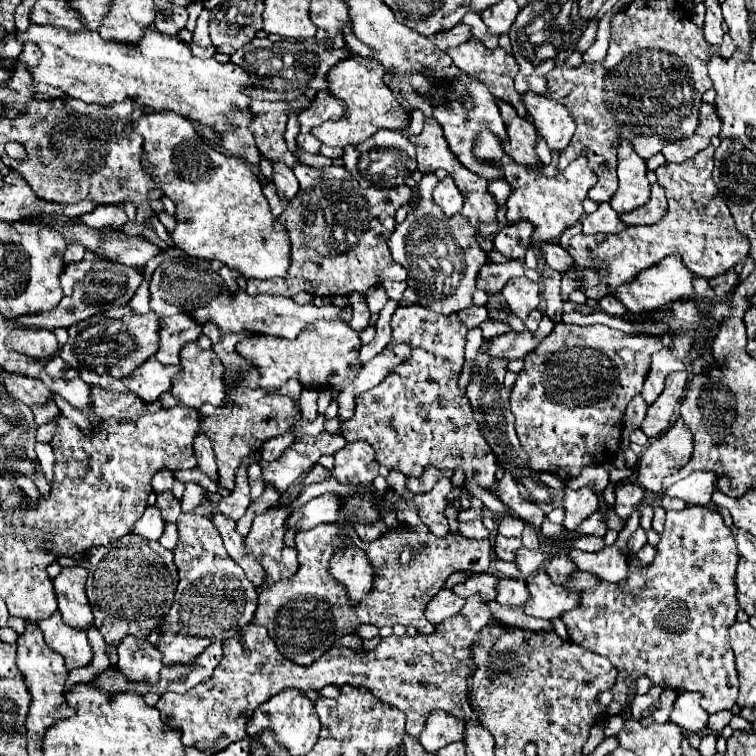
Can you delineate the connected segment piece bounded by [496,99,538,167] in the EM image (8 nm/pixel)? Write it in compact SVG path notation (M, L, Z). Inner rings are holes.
M496 101L500 115L504 119L506 125L506 139L500 141L502 149L506 155L510 155L516 163L532 167L538 163L538 155L534 151L536 141L538 141L538 133L532 127L532 123L524 117L520 117L516 113L516 109L512 105L508 105L506 101Z

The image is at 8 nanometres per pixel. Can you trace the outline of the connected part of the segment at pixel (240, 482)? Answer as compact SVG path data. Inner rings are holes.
M240 465L238 467L238 477L236 477L236 487L232 491L232 495L228 497L220 497L218 501L218 511L224 513L226 517L238 521L250 507L252 497L250 497L250 487L248 487L248 477L246 477L246 469L248 465Z

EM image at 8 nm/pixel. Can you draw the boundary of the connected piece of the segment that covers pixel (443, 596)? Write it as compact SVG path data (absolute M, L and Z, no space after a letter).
M442 589L436 597L432 597L432 601L428 603L426 609L426 619L432 625L440 625L442 621L446 621L448 617L460 613L460 609L464 607L464 599L458 597L454 591Z

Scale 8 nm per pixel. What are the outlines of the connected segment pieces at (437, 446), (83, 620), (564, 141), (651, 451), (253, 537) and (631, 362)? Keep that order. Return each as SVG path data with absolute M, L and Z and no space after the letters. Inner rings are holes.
M410 305L400 307L392 315L392 345L400 343L400 339L406 339L412 343L412 355L394 369L378 387L360 393L356 397L356 409L354 415L348 421L342 421L342 435L346 443L354 443L358 439L368 441L376 451L376 461L380 465L386 465L388 469L396 469L404 473L406 477L420 479L426 467L436 469L462 469L466 473L468 481L478 483L482 489L492 491L496 487L496 471L498 461L488 443L484 441L480 427L474 419L472 405L468 397L458 389L458 375L464 365L464 345L466 345L466 327L458 321L454 315L442 315L434 313L428 307L422 305Z
M76 565L64 567L60 575L52 579L58 597L58 611L62 613L62 619L76 629L86 629L92 625L92 609L84 593L86 577L88 571L82 565Z
M524 93L522 99L528 115L534 119L534 125L546 139L548 147L554 151L564 149L576 131L576 119L566 105L538 93Z
M676 419L672 423L672 427L658 439L654 439L640 455L640 463L638 463L638 483L650 491L650 493L660 493L662 491L662 481L664 477L680 471L688 459L692 455L692 433L686 427L686 423L682 419Z
M278 505L276 509L268 509L268 513L258 515L252 523L250 533L244 537L246 553L254 555L256 559L268 555L276 561L282 557L284 549L284 521L290 517L288 505Z
M716 303L708 317L704 317L698 329L680 331L680 335L664 335L654 337L648 333L632 333L626 335L622 331L610 329L606 325L568 325L556 323L554 331L524 359L524 369L518 373L516 385L512 387L510 395L510 409L516 417L516 433L518 439L528 453L530 467L538 473L552 473L560 479L574 479L580 475L584 467L606 465L610 463L620 449L622 443L622 429L624 429L624 409L632 401L634 395L642 391L642 383L650 371L652 353L660 349L670 349L672 355L684 361L696 343L710 337L712 327L722 327L724 321L730 317L732 305Z

